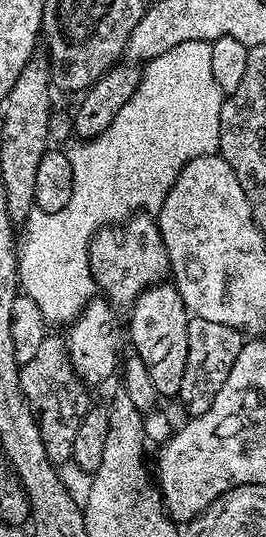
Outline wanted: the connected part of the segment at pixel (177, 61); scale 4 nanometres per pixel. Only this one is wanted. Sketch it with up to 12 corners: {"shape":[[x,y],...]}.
{"shape":[[210,41],[148,61],[92,138],[64,149],[71,202],[34,207],[20,291],[46,325],[98,295],[89,243],[160,212],[218,151]]}

